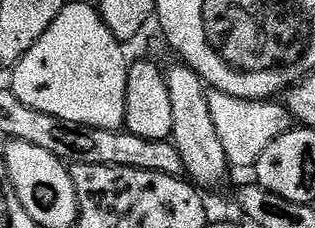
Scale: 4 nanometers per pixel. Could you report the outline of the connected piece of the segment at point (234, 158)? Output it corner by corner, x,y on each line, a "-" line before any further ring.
219,96
211,100
213,124
216,125
217,135
224,147
227,164
233,170
251,170
267,147
293,128
293,116
289,110
282,105
279,108
276,104
274,101
244,102
229,96

